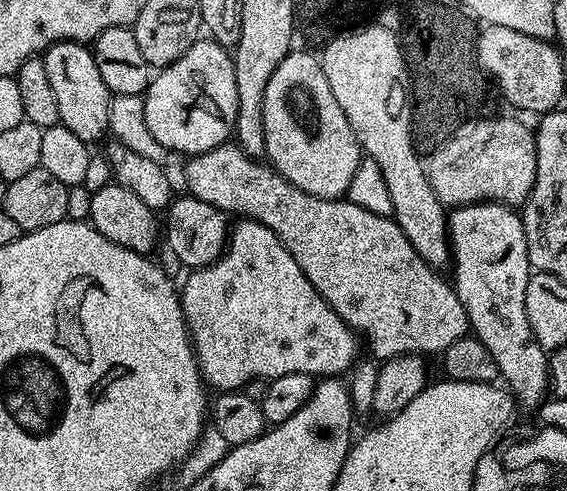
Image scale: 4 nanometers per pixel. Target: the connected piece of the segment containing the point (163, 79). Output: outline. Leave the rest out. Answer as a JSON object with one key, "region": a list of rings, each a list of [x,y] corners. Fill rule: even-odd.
{"region":[[[199,38],[179,60],[154,75],[143,99],[147,128],[167,151],[192,156],[224,145],[232,135],[238,112],[230,51],[211,38]]]}

